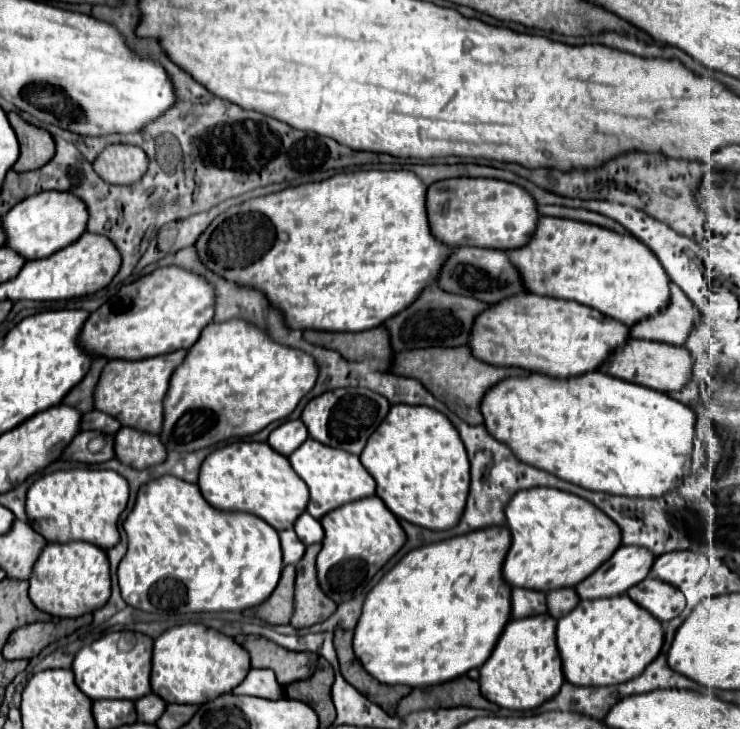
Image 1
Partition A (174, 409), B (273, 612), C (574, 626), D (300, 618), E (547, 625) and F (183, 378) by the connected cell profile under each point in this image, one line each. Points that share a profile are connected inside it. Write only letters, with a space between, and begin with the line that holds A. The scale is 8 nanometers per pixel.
A F
B
C
D
E

